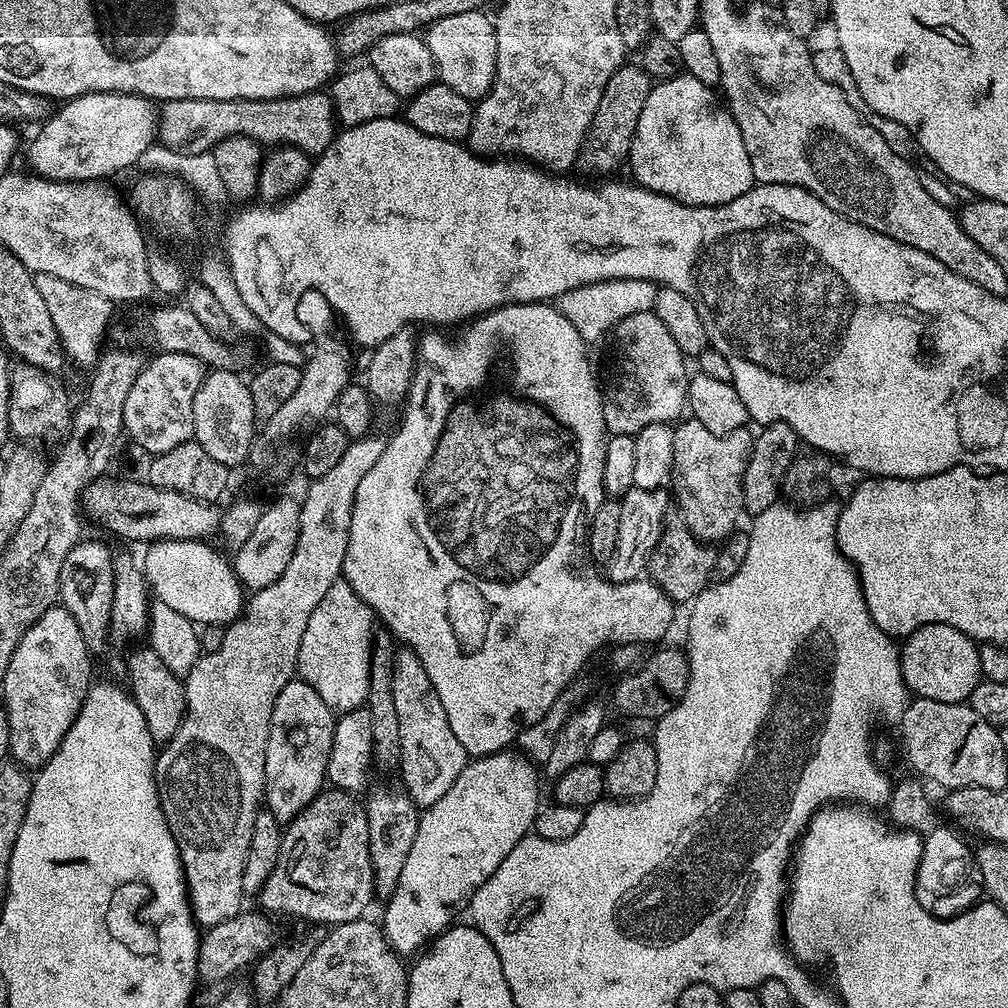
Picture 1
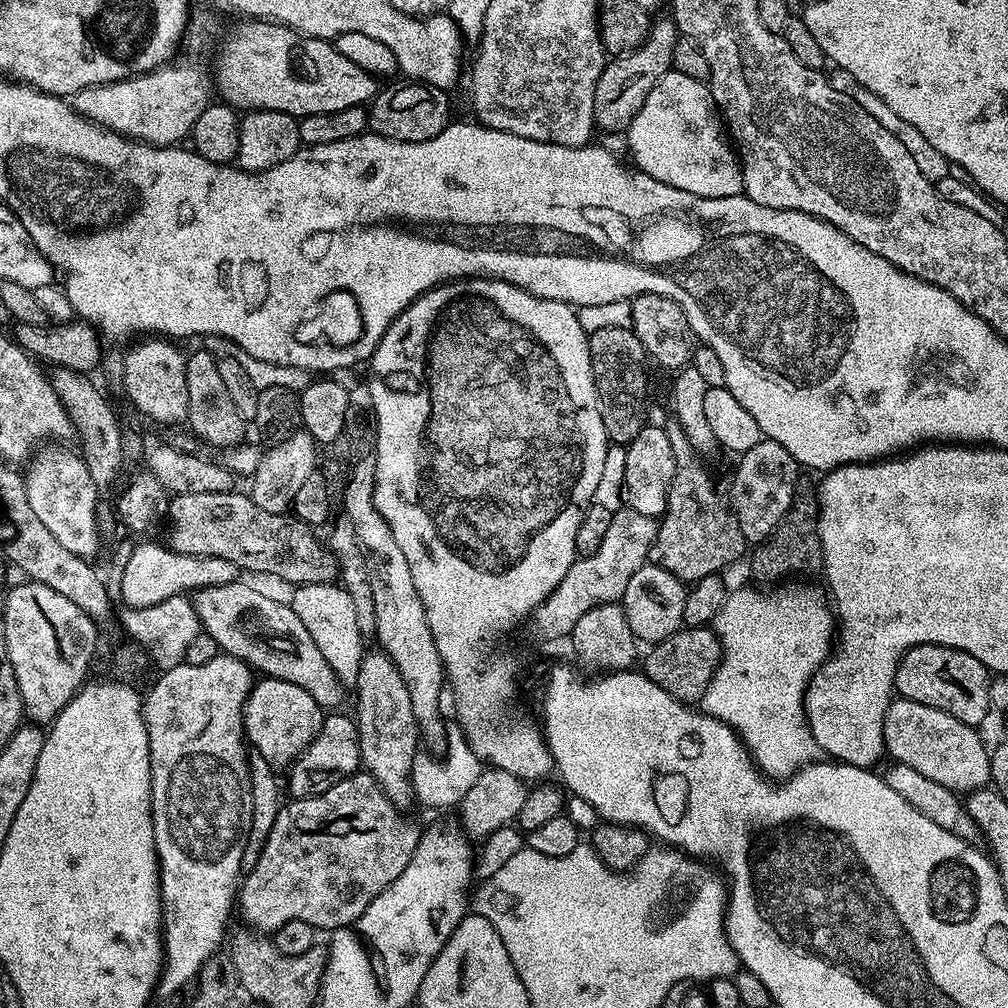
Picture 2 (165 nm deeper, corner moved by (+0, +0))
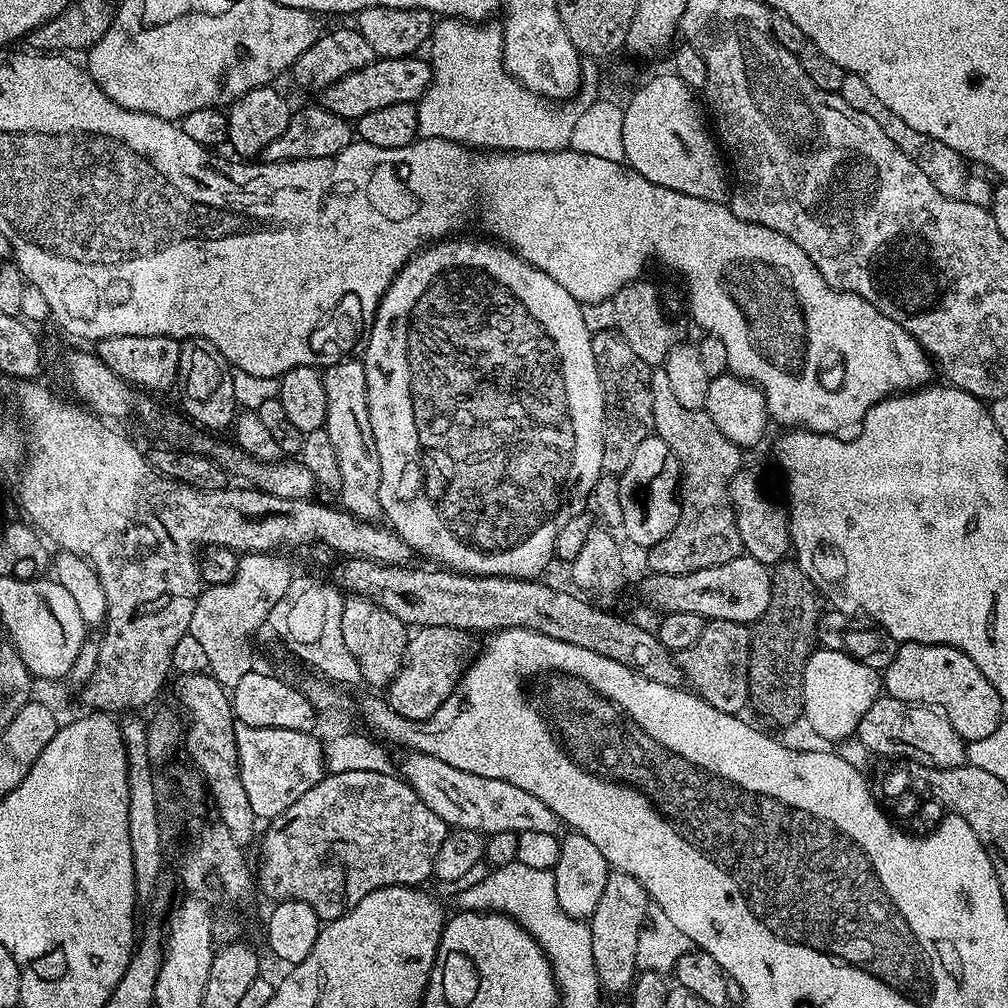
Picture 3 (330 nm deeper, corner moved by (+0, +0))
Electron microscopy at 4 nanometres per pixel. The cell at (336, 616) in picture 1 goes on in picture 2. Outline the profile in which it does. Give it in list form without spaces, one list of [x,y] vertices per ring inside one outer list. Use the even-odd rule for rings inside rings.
[[[336,582],[301,584],[293,592],[296,593],[290,597],[290,603],[294,614],[298,614],[298,618],[302,618],[302,626],[310,630],[310,638],[314,638],[318,650],[322,650],[322,658],[330,662],[330,670],[334,670],[334,674],[345,681],[356,681],[358,666],[364,657],[366,645],[358,630],[357,615],[350,594]]]

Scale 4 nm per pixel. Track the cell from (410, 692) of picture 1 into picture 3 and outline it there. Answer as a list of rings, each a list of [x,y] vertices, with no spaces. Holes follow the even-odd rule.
[[[360,358],[339,360],[323,369],[324,385],[326,386],[326,423],[324,429],[330,434],[330,443],[334,445],[334,454],[338,454],[338,469],[341,475],[341,488],[338,493],[339,507],[356,516],[360,520],[373,522],[381,519],[378,486],[382,482],[382,462],[378,462],[378,446],[374,442],[374,430],[370,430],[370,402],[366,390],[366,370]]]

